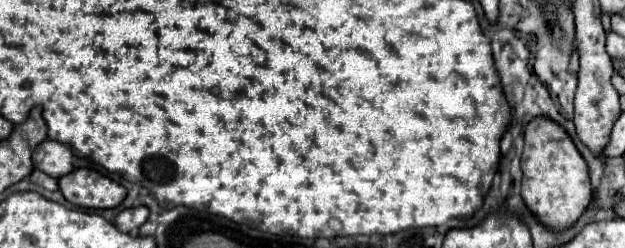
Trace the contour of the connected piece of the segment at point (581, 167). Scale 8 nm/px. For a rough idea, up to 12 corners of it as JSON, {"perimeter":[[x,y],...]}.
{"perimeter":[[544,115],[524,129],[522,199],[550,229],[590,205],[588,165]]}

